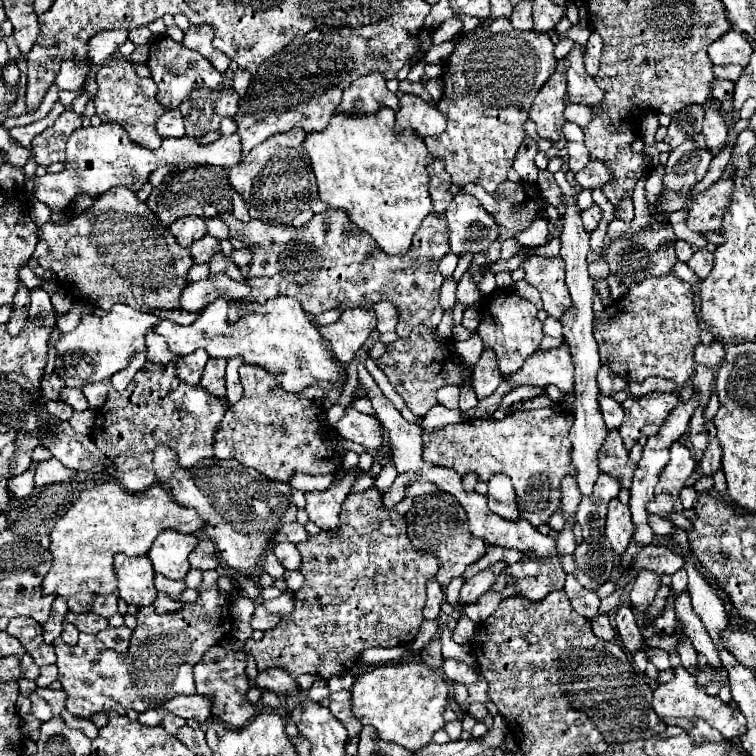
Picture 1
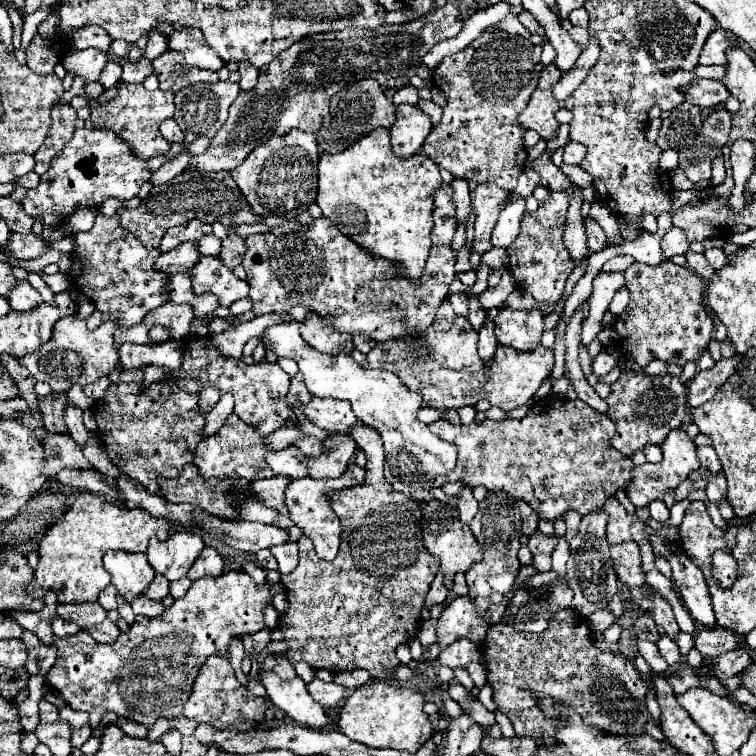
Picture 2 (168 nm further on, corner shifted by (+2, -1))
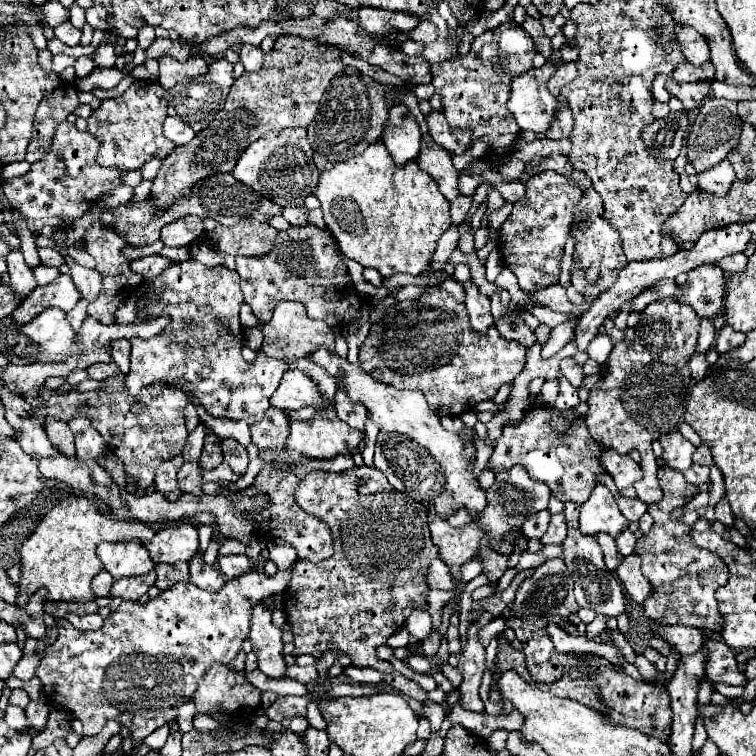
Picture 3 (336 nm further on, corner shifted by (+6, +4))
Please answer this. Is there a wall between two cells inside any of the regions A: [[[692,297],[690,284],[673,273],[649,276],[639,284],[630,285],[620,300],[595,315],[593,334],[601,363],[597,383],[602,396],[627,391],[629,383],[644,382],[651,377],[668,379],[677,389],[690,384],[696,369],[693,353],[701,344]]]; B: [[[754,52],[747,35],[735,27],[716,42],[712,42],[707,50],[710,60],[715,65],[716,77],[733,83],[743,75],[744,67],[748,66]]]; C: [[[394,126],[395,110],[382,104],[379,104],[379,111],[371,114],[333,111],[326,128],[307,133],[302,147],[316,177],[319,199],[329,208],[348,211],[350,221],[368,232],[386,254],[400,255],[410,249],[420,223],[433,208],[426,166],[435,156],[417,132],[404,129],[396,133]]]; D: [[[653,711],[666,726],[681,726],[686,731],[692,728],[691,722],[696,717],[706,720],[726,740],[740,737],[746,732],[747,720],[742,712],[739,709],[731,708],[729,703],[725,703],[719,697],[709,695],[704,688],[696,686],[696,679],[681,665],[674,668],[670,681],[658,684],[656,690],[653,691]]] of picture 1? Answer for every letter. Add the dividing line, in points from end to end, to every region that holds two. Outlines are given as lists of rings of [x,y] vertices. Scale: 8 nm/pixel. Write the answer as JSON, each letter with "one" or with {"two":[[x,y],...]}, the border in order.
{"A":{"two":[[601,365],[607,366],[628,383]]},"B":{"two":[[715,65],[738,63],[743,67]]},"C":"one","D":"one"}

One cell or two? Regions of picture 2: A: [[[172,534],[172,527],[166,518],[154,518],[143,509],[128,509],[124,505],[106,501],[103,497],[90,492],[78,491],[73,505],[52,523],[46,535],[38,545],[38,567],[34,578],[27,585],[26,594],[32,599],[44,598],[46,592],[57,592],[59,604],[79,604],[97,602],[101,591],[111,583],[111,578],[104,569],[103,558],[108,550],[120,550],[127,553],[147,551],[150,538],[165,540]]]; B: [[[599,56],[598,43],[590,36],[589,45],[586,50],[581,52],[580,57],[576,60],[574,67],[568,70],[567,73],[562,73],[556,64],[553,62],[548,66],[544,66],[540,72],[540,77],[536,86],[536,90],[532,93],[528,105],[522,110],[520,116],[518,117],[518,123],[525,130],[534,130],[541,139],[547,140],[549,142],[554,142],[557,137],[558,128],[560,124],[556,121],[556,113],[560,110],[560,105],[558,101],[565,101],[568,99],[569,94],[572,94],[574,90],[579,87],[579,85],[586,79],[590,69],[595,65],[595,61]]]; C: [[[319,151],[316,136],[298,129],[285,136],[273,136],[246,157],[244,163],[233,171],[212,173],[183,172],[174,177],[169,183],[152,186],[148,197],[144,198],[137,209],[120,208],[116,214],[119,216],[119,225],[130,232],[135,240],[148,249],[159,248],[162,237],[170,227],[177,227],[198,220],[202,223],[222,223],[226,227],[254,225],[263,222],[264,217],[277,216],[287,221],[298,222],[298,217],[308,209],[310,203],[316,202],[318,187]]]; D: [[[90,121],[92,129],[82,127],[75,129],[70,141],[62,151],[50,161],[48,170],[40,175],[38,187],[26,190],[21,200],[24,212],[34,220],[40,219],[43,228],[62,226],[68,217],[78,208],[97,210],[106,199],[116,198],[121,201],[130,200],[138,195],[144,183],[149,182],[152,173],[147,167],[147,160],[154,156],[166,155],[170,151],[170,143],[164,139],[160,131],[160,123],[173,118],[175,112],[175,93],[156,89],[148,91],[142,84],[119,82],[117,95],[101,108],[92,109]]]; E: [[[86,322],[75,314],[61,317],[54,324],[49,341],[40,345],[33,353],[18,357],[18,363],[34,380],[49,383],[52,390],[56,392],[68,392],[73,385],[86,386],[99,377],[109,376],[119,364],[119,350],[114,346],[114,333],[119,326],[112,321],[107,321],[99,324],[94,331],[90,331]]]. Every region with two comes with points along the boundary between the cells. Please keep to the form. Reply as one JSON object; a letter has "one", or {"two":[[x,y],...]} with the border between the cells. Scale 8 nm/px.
{"A":"one","B":{"two":[[563,73],[551,90],[552,95],[558,100]]},"C":{"two":[[231,172],[230,175],[233,181],[245,199],[263,217]]},"D":{"two":[[93,128],[109,128],[125,142],[132,153],[140,159],[146,160]]},"E":"one"}

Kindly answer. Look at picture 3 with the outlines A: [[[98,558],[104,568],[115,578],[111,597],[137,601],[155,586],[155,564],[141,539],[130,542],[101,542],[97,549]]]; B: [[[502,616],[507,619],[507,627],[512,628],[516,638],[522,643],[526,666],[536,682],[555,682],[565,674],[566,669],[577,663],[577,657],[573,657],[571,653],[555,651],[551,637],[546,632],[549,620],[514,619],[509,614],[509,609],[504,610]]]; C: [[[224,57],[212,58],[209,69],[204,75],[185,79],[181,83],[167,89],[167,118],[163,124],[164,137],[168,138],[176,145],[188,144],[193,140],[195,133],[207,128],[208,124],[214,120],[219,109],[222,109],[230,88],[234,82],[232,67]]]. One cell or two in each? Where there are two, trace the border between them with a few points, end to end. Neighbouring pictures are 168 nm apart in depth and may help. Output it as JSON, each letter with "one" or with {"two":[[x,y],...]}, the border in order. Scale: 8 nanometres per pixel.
{"A":{"two":[[154,571],[134,575],[115,579]]},"B":"one","C":{"two":[[167,117],[175,116],[180,118],[194,133]]}}

